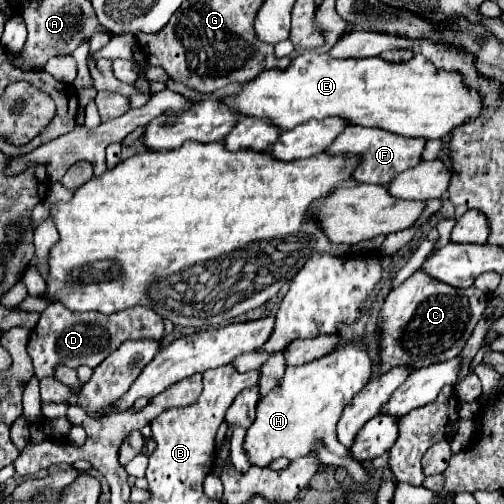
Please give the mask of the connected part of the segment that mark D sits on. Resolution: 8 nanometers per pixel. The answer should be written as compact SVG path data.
M60 302L50 304L42 314L40 314L40 324L36 330L30 332L30 342L28 342L28 354L32 356L34 364L34 374L38 378L52 376L54 366L58 364L68 364L70 368L76 366L98 366L110 352L114 352L124 340L160 340L164 336L164 324L162 318L154 314L154 310L134 306L120 310L112 316L100 314L100 312L72 312Z

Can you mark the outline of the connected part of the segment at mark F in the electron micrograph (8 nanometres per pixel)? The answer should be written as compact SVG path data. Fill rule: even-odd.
M348 126L348 130L344 130L340 134L340 138L336 138L336 142L332 142L332 146L326 152L328 154L346 154L346 152L360 154L362 156L362 164L356 168L354 178L358 182L386 186L400 172L420 164L424 146L426 146L424 138L404 138L404 136L392 134L388 130L376 130L376 128L364 128L364 126Z

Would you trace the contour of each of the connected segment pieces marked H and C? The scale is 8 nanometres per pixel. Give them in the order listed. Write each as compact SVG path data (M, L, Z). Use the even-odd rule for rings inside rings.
M362 338L342 340L332 352L306 362L302 366L286 366L286 372L278 386L260 400L256 408L256 420L246 432L244 448L250 462L256 466L268 466L274 458L300 458L310 450L318 452L322 462L344 466L348 476L356 484L366 484L372 478L354 456L336 440L336 424L348 402L368 384L372 376L372 358Z
M418 268L410 278L406 278L388 294L382 306L378 324L382 330L382 352L378 372L382 374L400 364L422 368L454 358L466 346L486 304L488 296L476 286L456 288L428 276L422 268Z

